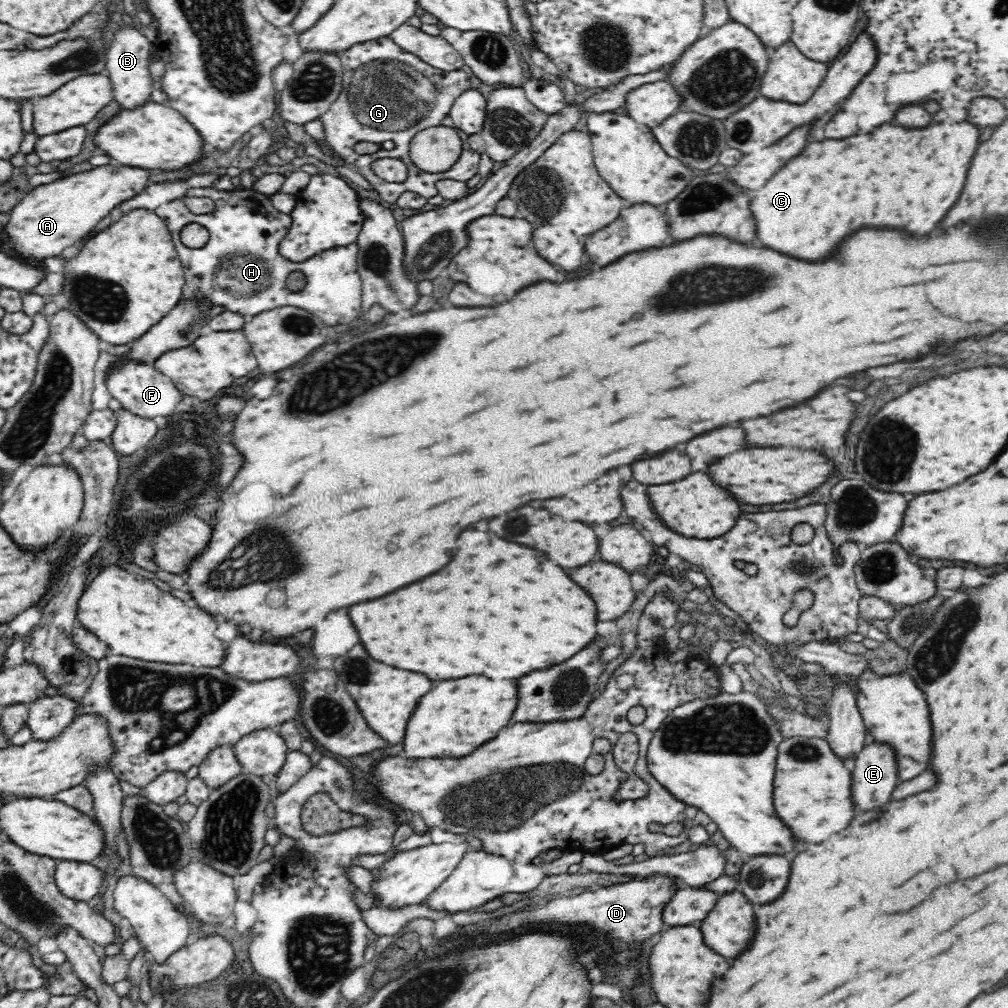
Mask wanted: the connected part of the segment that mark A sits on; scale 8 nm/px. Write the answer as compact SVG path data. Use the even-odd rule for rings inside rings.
M111 163L61 176L31 189L12 209L9 221L5 223L11 252L35 262L43 262L46 256L57 257L64 248L76 244L94 230L116 206L140 194L150 175L151 171L146 168Z

